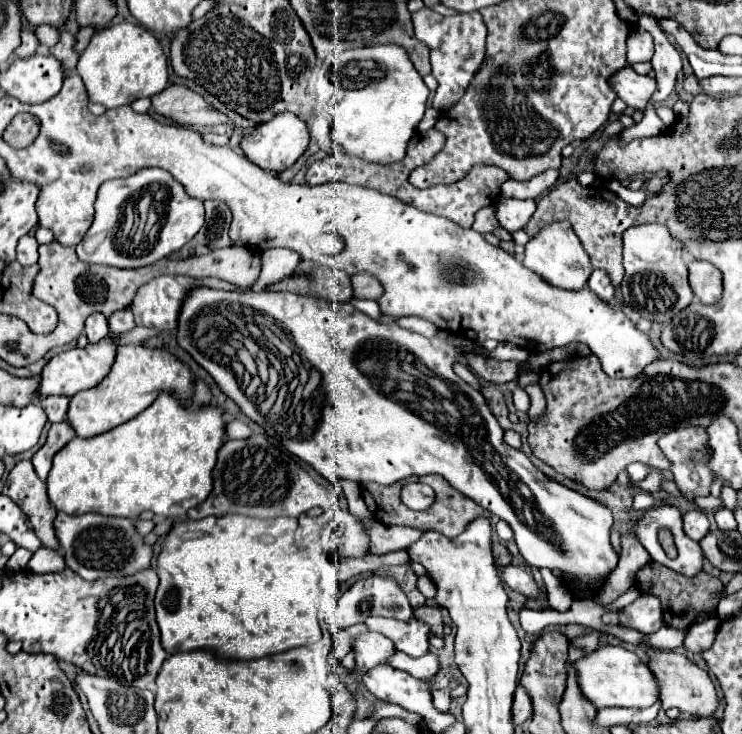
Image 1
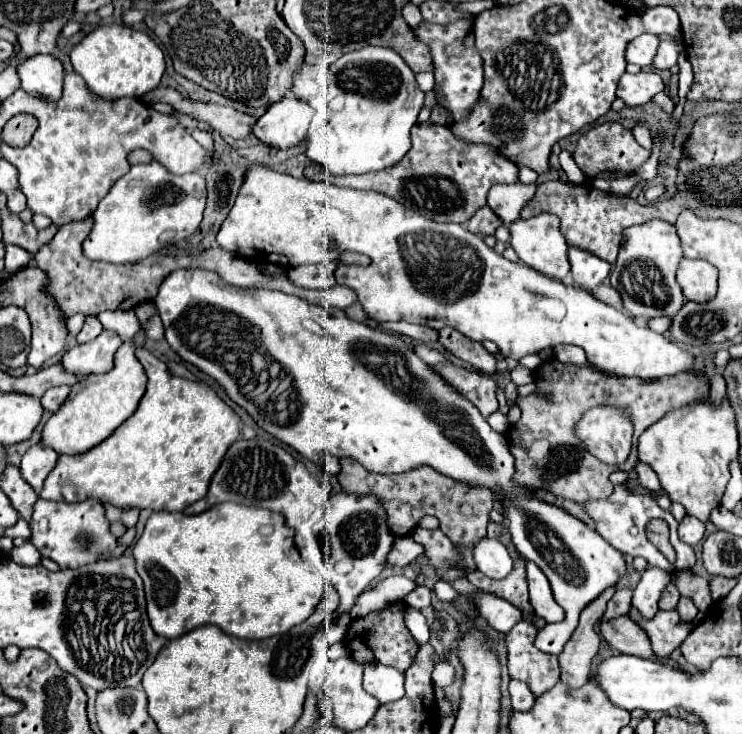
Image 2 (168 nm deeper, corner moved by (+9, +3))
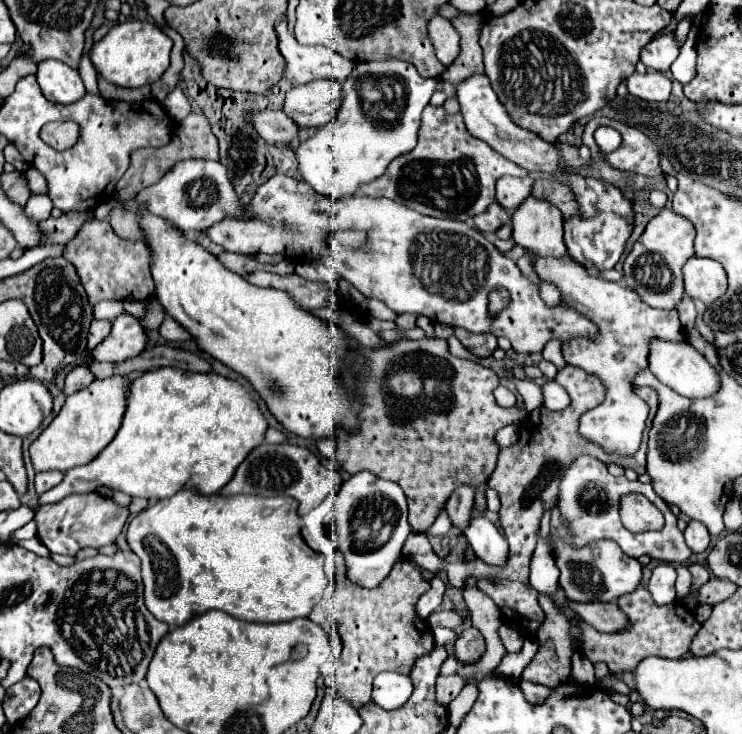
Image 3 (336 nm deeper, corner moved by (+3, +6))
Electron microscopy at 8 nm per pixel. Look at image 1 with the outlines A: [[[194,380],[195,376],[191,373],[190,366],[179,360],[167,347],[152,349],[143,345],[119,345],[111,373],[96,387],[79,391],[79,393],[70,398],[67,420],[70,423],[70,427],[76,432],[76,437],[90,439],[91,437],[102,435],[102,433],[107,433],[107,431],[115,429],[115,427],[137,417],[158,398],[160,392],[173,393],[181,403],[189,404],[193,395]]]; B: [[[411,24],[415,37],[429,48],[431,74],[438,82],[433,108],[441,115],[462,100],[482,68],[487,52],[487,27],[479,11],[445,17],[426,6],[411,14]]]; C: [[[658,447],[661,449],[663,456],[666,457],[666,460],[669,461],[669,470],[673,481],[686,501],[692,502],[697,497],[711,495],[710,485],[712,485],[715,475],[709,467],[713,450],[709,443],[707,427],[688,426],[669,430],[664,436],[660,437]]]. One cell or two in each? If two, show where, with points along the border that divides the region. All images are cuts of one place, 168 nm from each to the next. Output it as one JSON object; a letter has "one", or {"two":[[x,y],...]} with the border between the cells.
{"A":"one","B":"one","C":"one"}

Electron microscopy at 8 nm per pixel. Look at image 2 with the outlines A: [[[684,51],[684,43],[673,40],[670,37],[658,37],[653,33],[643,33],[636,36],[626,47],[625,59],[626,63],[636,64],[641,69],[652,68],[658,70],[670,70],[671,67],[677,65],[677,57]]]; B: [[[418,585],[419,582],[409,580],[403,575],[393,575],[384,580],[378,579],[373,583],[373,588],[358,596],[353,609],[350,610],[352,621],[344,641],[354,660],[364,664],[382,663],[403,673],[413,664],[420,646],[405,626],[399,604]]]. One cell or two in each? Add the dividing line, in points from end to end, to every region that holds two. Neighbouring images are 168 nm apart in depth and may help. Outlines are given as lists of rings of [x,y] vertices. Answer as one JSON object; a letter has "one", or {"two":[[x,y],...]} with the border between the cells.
{"A":{"two":[[660,37],[651,60],[651,67]]},"B":{"two":[[398,604],[395,602],[391,603],[381,609],[370,611],[352,620]]}}

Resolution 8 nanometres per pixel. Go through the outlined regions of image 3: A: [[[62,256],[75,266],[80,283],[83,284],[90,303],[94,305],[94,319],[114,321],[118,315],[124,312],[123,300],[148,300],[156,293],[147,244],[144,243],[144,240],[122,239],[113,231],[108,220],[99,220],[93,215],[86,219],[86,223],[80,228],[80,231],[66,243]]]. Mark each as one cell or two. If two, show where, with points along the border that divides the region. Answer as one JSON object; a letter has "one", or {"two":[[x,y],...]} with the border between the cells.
{"A":{"two":[[122,300],[106,298],[94,306]]}}

